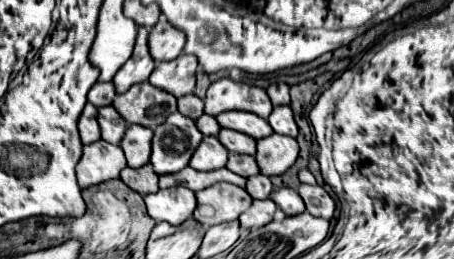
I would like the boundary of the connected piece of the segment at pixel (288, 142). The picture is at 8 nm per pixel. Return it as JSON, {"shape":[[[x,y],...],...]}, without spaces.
{"shape":[[[267,135],[257,141],[255,159],[263,175],[281,175],[285,173],[297,159],[299,145],[293,137],[287,135]]]}

